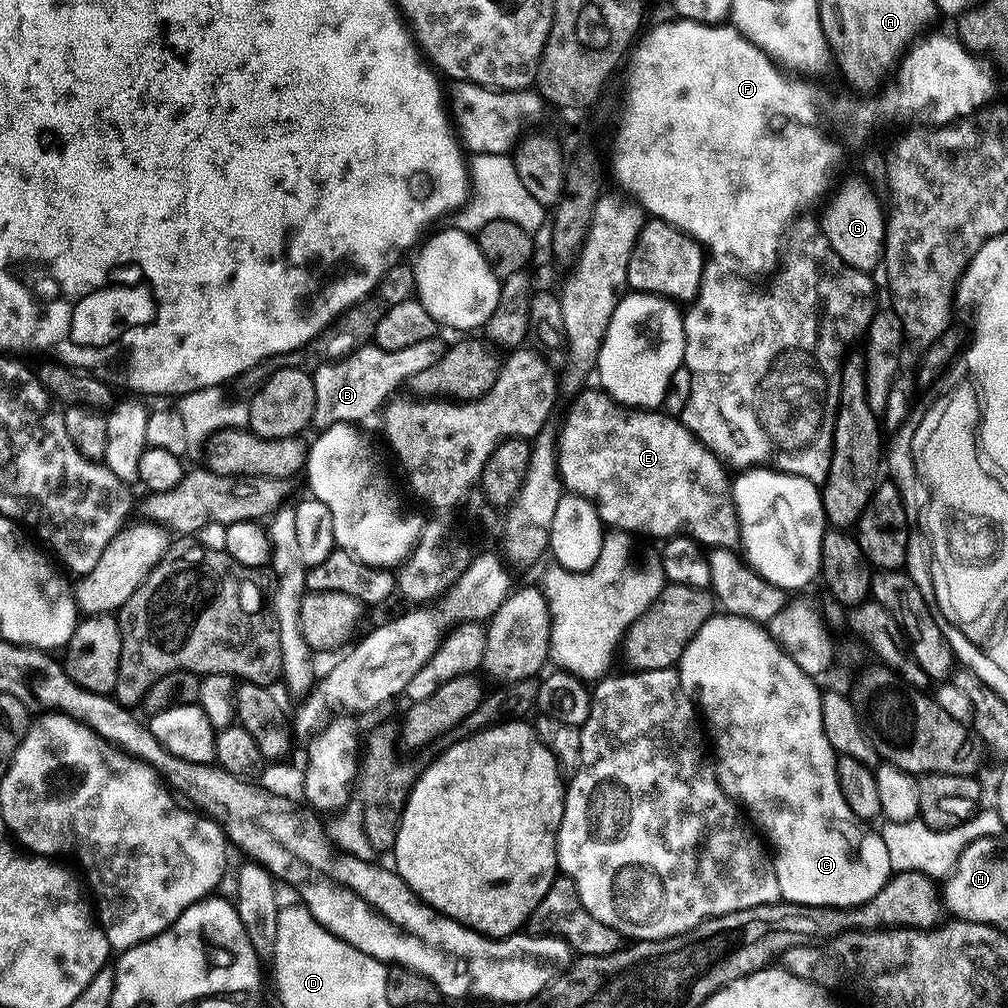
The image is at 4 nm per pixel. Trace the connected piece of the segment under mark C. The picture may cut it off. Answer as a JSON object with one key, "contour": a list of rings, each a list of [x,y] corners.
{"contour":[[[727,614],[714,615],[702,624],[702,630],[690,638],[678,671],[682,690],[686,690],[706,725],[722,790],[737,805],[748,807],[747,815],[770,841],[780,900],[849,909],[859,908],[874,898],[893,875],[890,854],[879,831],[859,820],[846,806],[846,798],[842,798],[836,773],[838,754],[830,746],[830,738],[826,738],[822,726],[822,688],[816,685],[819,683],[782,650],[765,625]]]}

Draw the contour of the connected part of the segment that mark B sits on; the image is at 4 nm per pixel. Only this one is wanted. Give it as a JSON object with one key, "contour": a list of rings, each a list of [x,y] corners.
{"contour":[[[433,338],[426,342],[414,342],[403,350],[382,350],[375,346],[357,348],[349,356],[339,360],[317,363],[312,372],[314,382],[314,414],[312,424],[317,429],[329,428],[332,424],[356,424],[367,416],[381,411],[388,403],[392,392],[400,383],[409,381],[421,370],[430,370],[444,356],[445,341]]]}

